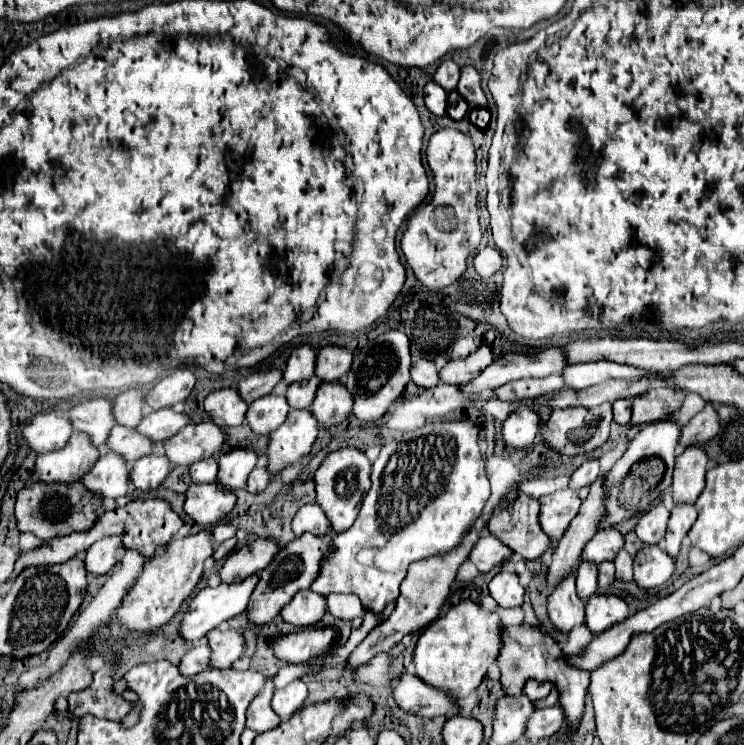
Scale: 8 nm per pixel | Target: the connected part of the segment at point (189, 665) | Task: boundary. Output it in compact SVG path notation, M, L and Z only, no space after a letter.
M195 646L191 652L187 652L179 664L179 670L183 676L195 676L203 670L211 670L211 648L209 646Z

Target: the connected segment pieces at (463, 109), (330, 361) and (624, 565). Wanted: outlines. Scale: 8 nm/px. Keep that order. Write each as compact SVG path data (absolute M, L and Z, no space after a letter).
M449 92L449 104L447 104L447 114L453 120L461 120L469 110L469 104L459 96L459 92Z
M333 344L323 346L317 352L315 374L327 382L339 380L349 372L351 360L353 360L353 352L349 348L341 348L341 346L333 346Z
M625 548L619 550L619 554L615 556L613 564L615 564L615 568L617 568L615 576L617 576L619 580L633 580L633 558L627 554Z

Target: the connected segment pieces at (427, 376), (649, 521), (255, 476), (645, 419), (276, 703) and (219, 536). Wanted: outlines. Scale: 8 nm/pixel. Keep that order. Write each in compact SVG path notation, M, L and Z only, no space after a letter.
M417 358L411 364L411 380L421 388L431 388L439 382L439 374L435 370L435 364L425 358Z
M657 504L649 512L645 512L643 518L639 518L635 534L643 544L657 544L665 536L667 520L669 520L669 510L663 504Z
M257 466L251 474L249 474L249 486L247 490L257 494L257 492L263 492L271 480L271 472L267 472L267 466Z
M665 384L653 386L645 394L633 398L631 424L659 422L677 412L681 404L683 404L683 392L671 392L671 388L667 388Z
M295 680L287 688L275 690L271 706L281 720L289 720L297 710L301 710L305 698L307 698L307 686L301 680Z
M221 522L221 524L217 524L217 526L213 526L213 530L211 530L211 538L213 538L213 546L217 546L217 544L221 544L223 540L227 540L227 538L233 538L235 536L235 526L231 526L231 524L225 524L225 522Z

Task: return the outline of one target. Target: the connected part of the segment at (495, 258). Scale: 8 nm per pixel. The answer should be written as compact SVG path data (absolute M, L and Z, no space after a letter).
M485 246L485 248L481 248L481 250L475 254L473 266L475 266L475 270L477 270L479 276L489 278L489 276L493 276L497 270L501 270L501 266L503 266L503 256L501 256L501 252L499 252L497 248Z

